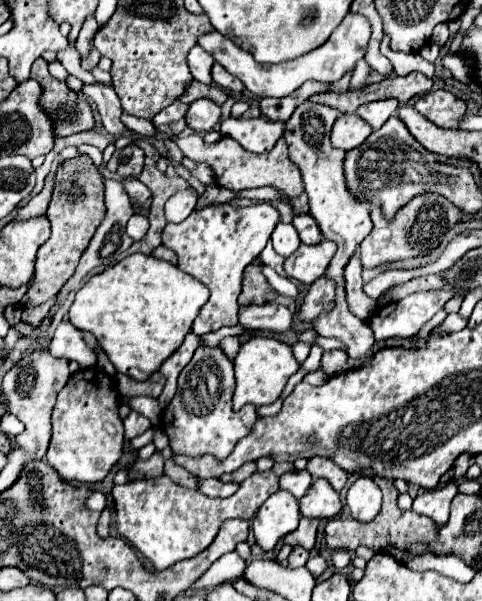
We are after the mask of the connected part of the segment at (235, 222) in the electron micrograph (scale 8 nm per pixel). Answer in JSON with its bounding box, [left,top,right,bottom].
[162,204,278,336]

